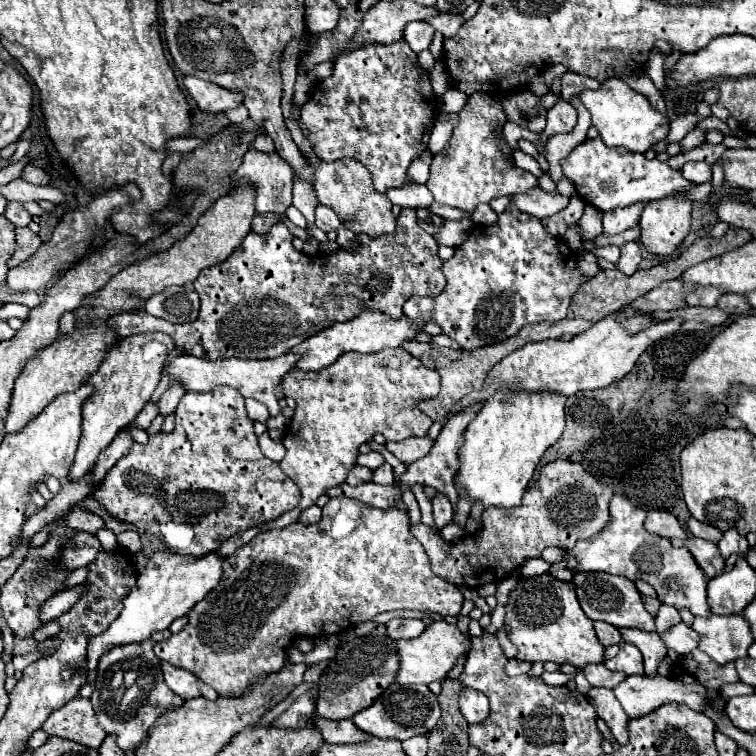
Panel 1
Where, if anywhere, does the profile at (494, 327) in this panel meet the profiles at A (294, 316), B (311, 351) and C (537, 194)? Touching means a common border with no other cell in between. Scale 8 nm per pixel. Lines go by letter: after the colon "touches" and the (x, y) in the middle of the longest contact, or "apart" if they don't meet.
A: touches (428, 295)
B: touches (413, 319)
C: touches (524, 212)

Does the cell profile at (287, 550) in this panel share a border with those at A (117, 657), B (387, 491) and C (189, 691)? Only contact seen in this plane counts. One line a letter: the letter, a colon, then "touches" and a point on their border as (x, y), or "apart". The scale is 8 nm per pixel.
A: touches (155, 653)
B: touches (365, 503)
C: touches (180, 667)

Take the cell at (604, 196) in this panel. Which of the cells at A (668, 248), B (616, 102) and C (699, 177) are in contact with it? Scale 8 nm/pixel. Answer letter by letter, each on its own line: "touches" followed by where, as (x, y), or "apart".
A: touches (667, 195)
B: touches (619, 146)
C: touches (685, 177)

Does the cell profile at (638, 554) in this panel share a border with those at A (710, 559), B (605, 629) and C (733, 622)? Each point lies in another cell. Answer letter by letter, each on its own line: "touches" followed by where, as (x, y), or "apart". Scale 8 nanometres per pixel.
A: touches (695, 561)
B: apart
C: touches (702, 616)

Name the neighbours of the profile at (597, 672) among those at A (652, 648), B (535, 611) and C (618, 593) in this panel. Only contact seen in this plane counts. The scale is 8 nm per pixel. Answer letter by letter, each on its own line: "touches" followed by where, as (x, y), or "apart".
A: apart
B: touches (592, 663)
C: apart

